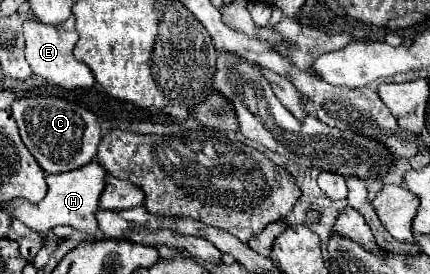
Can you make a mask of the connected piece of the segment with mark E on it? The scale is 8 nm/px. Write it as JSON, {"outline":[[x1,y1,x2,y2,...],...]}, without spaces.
{"outline":[[25,23,25,59,31,65,33,73,43,77,47,83,63,89,91,89,95,85,91,69,73,57,73,47,77,43,77,31,61,31,45,23]]}

